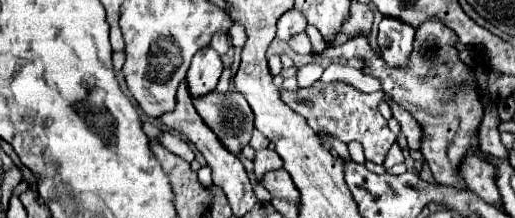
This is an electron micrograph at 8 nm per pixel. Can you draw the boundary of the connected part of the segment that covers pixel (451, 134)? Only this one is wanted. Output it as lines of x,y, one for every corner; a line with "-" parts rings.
427,19
425,23
421,23
421,27
417,27
413,51
405,67
389,67
383,55
375,53
365,37
349,39
345,45
327,47
325,51
311,55
329,61
335,61
339,57
361,59
363,71
377,77
383,85
383,91
417,119
423,133
419,151
431,167
435,181
465,189
465,183
455,175
455,169
477,137
477,129
483,119
483,103
477,77
473,69
459,59
455,43
457,35
453,35
449,27
445,27
439,19

